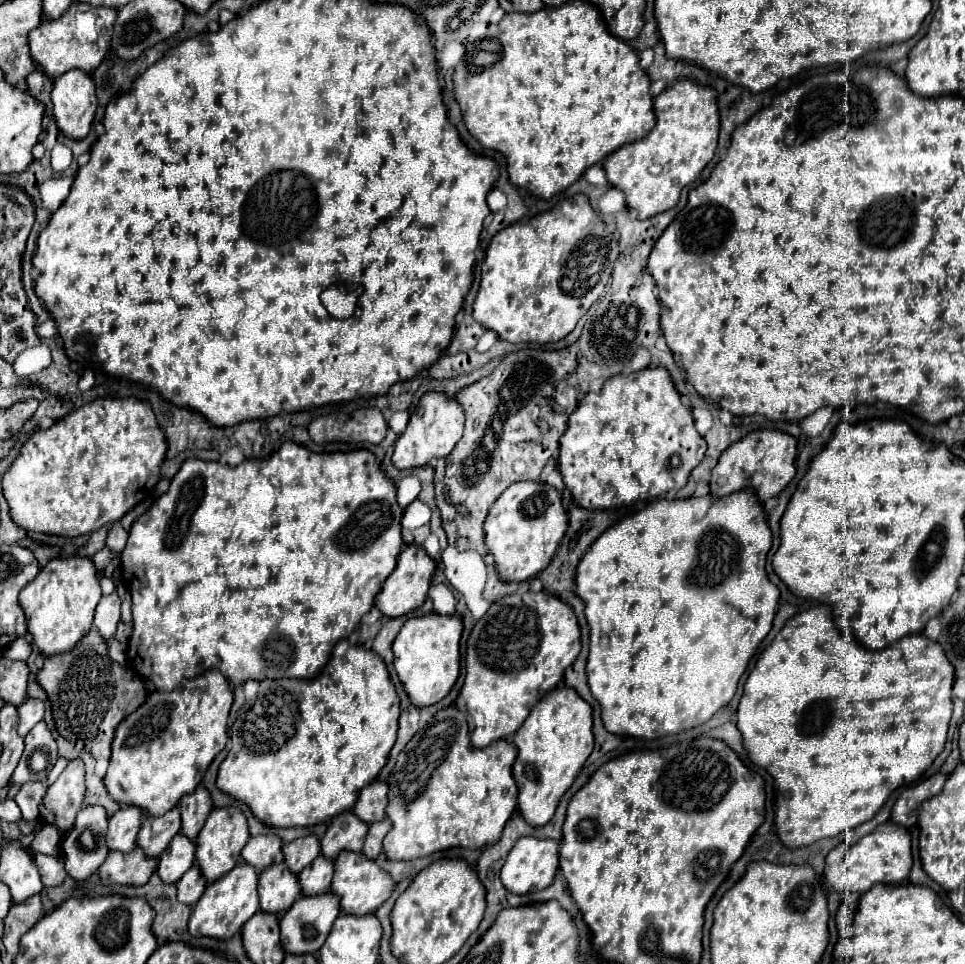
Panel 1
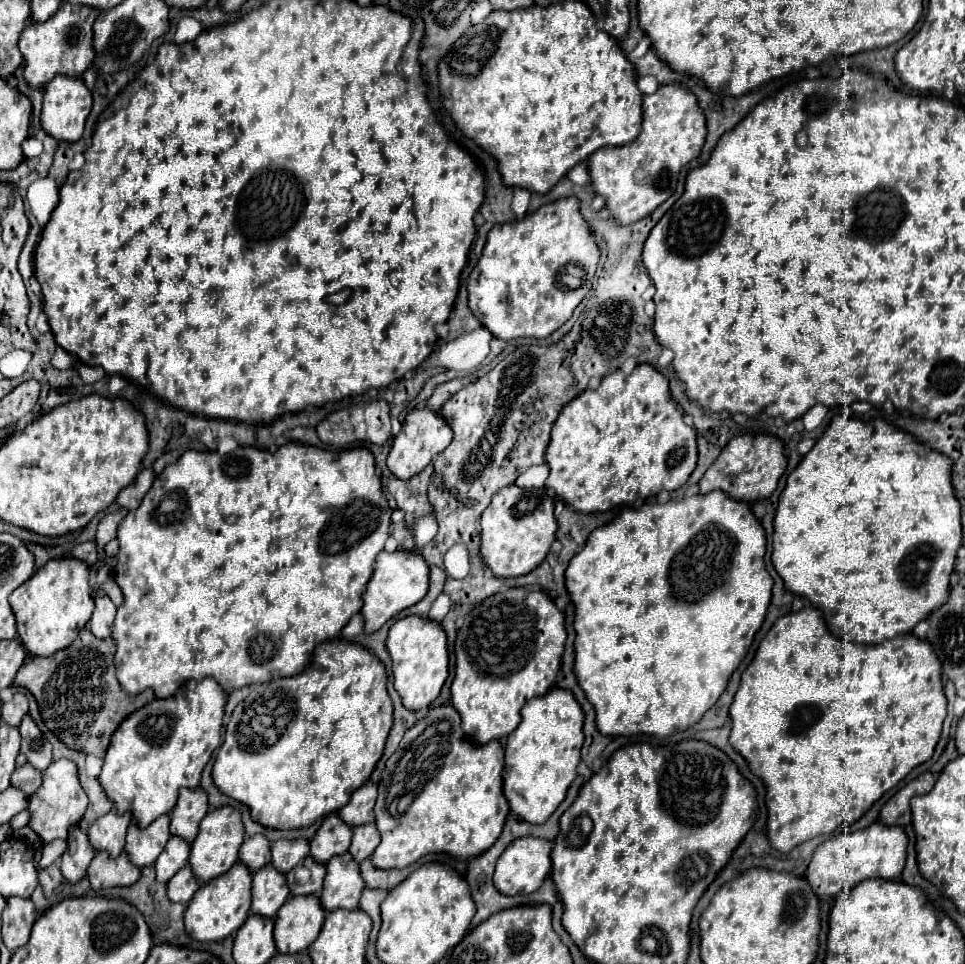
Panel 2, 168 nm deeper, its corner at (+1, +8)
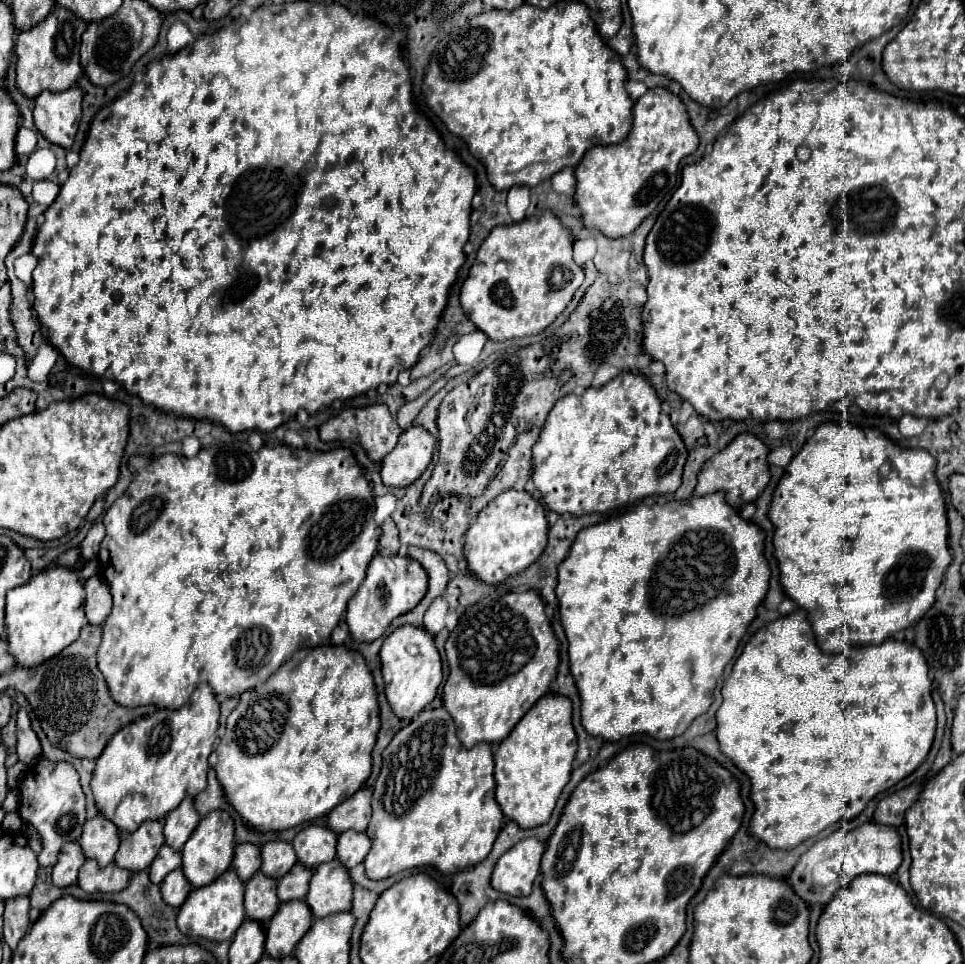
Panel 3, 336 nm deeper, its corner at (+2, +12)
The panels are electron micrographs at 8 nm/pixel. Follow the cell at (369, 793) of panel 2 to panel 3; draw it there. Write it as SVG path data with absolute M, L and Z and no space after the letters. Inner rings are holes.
M359 789L353 797L345 799L329 813L327 827L339 835L345 831L365 831L371 819L369 801L371 789Z

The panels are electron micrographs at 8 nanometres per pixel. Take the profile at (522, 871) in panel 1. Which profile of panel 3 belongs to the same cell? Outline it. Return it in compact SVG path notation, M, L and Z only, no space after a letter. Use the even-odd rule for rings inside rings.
M535 837L513 845L513 849L503 853L503 857L497 861L491 875L491 887L507 895L527 897L533 889L535 877L539 875L543 851L545 843L537 841Z

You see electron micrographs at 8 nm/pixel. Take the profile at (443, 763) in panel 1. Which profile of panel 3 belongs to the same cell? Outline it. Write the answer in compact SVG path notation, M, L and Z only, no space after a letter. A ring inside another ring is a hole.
M443 707L421 711L401 731L397 731L389 747L383 751L383 767L375 781L371 799L373 817L367 827L371 851L363 861L365 875L379 881L413 867L433 867L443 875L453 875L481 863L489 855L503 825L503 811L493 799L493 787L491 745L481 743L473 749L465 749L457 739L453 719Z

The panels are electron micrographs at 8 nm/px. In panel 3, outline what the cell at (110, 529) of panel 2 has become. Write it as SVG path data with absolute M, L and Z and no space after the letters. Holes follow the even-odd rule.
M97 521L97 523L89 529L87 537L85 537L83 543L81 543L81 557L83 557L83 559L93 559L93 557L99 553L99 545L101 545L103 537L105 537L105 525L103 525L101 521Z

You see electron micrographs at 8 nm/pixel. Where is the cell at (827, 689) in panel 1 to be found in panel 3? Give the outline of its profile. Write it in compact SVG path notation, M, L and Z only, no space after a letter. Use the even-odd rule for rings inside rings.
M795 609L791 615L779 617L767 623L765 627L761 627L745 645L743 653L735 661L733 671L721 689L723 703L717 709L717 729L715 729L721 751L751 781L751 801L755 805L755 813L749 823L749 833L759 837L771 849L793 849L805 839L819 835L825 827L837 823L839 819L843 817L851 819L853 815L859 815L877 793L893 787L895 783L911 775L927 757L933 737L935 737L935 703L931 697L931 689L933 687L929 679L929 667L925 665L921 651L911 643L887 639L881 645L865 646L861 649L860 659L856 660L847 655L829 655L829 653L819 651L811 625L807 621L807 613L803 609Z

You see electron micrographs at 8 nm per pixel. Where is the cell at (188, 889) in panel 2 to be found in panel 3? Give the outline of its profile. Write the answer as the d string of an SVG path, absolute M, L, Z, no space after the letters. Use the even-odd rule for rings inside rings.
M175 869L173 873L169 873L165 877L165 881L161 883L161 895L163 895L163 901L169 905L169 907L181 907L185 897L189 895L191 891L191 885L189 881L185 879L183 871L181 869Z

